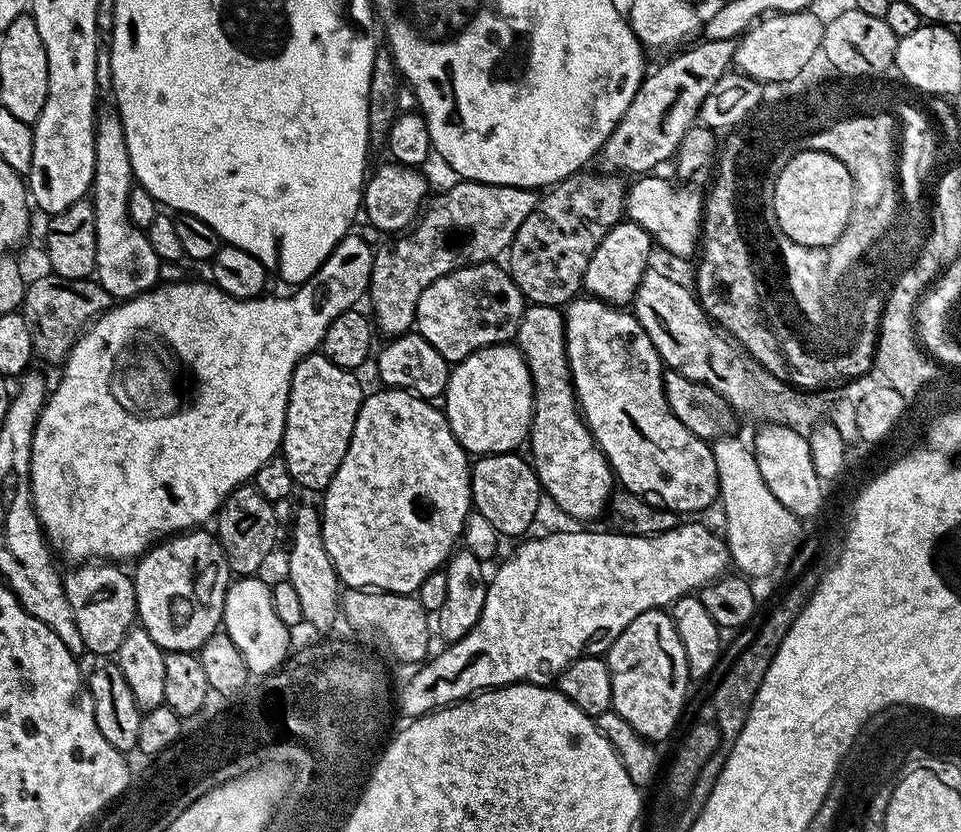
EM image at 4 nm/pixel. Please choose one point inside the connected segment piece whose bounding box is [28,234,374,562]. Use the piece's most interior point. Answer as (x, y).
(202, 378)

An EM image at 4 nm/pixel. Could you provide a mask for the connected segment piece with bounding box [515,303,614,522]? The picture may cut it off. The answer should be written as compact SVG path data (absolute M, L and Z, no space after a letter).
M529 303L516 331L515 343L524 355L526 366L532 375L532 427L530 445L532 456L530 463L540 479L540 487L557 503L568 516L581 521L596 520L605 515L614 491L614 473L603 450L596 444L592 431L580 414L580 405L576 403L576 392L572 389L572 375L566 358L566 330L564 313L559 307Z

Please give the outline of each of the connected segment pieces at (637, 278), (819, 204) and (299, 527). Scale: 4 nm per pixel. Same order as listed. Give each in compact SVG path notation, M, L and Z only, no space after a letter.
M631 222L616 224L602 238L602 242L598 243L597 250L590 258L583 280L583 291L589 297L602 300L606 304L631 305L638 286L650 267L648 259L652 256L652 248L654 249L653 238L642 226Z
M799 152L782 166L774 186L774 212L787 238L806 247L829 247L846 230L853 207L852 171L838 158L821 152Z
M304 504L292 520L292 545L288 548L288 572L286 578L302 601L305 621L316 628L328 628L342 612L342 585L334 566L324 549L324 539L320 529L321 509L312 504Z

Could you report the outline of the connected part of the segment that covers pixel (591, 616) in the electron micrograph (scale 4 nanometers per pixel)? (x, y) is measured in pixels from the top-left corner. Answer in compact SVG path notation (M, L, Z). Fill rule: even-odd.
M677 523L675 528L666 530L657 536L626 536L622 532L609 530L609 532L589 532L583 530L576 533L549 531L547 534L540 534L537 540L525 539L520 549L497 570L491 573L486 590L485 605L482 606L481 617L460 641L454 641L444 646L440 653L433 655L427 662L421 663L415 669L416 672L404 684L404 689L398 692L398 712L400 710L404 718L415 718L425 716L427 712L434 712L437 708L447 708L449 704L459 704L460 701L468 699L469 696L475 696L477 692L486 692L490 688L504 688L508 684L518 684L527 682L530 684L551 685L559 677L560 673L573 664L580 656L598 656L603 657L612 644L638 618L638 614L650 611L651 608L667 609L673 605L676 600L683 596L695 593L710 584L714 580L720 579L730 568L730 557L728 555L728 546L723 535L711 532L704 524L684 524Z

